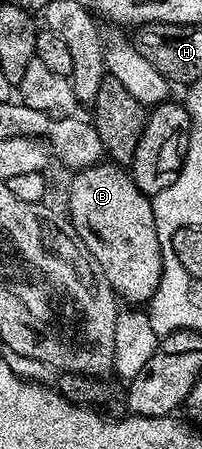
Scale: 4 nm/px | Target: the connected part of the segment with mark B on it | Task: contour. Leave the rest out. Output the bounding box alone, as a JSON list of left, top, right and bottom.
[68,162,161,305]

